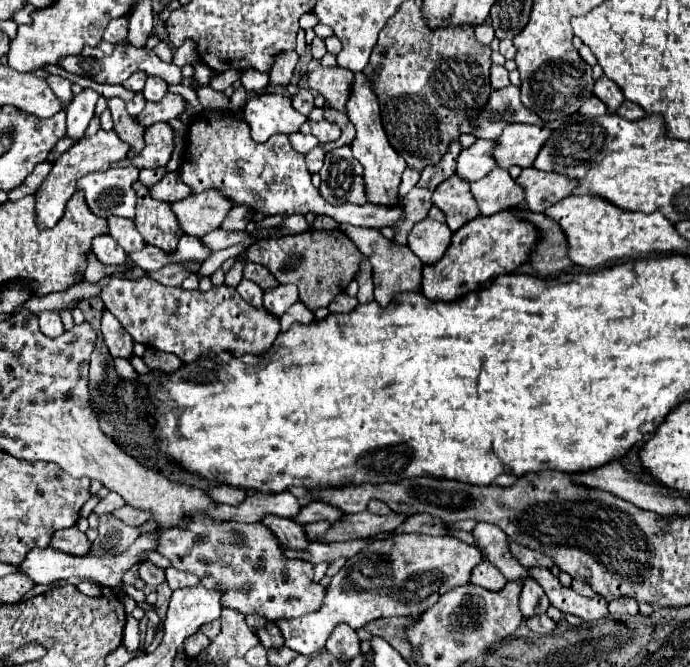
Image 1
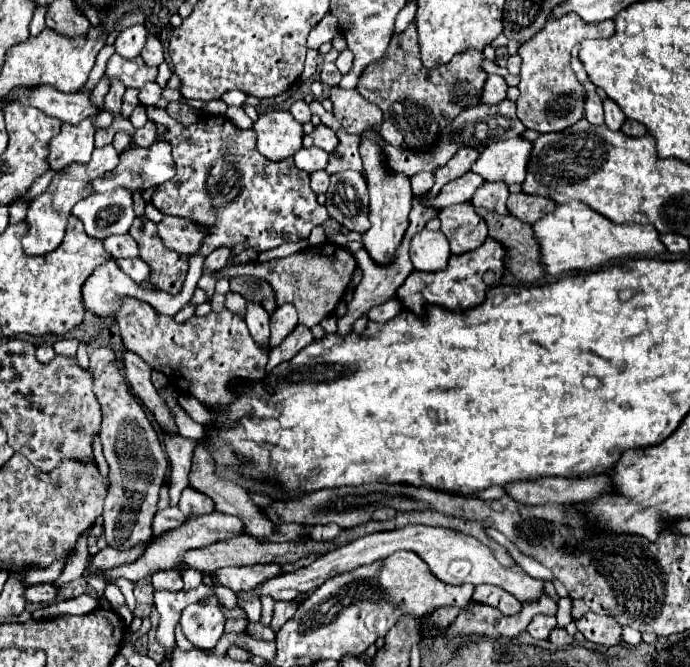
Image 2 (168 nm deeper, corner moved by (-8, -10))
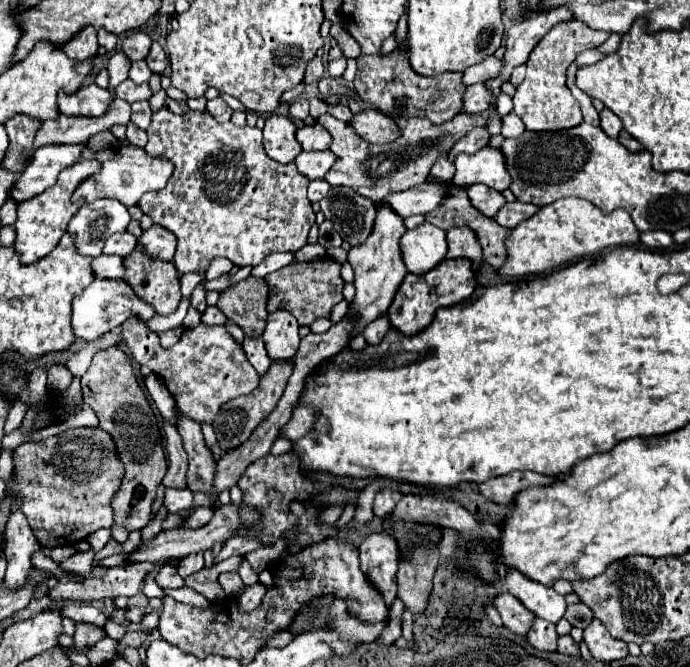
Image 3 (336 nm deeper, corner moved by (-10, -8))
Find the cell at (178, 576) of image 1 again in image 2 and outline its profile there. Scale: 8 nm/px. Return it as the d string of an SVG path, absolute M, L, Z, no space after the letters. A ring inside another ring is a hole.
M188 570L182 574L182 580L184 580L184 590L192 590L202 584L202 574L198 570Z

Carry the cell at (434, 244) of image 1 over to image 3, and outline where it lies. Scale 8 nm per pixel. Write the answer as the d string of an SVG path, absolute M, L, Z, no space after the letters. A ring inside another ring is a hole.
M428 222L406 230L400 238L402 260L412 274L434 268L446 256L446 248L446 232Z

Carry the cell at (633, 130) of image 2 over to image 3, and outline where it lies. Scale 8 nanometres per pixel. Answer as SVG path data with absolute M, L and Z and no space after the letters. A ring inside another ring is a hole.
M620 132L620 136L618 136L618 142L628 150L628 152L640 152L642 150L642 146L628 134L628 132Z

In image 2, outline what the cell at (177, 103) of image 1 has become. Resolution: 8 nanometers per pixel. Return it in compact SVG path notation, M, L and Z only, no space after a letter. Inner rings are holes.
M146 122L142 128L138 128L136 132L134 132L134 142L138 142L138 146L140 148L144 148L144 146L150 146L154 140L156 140L156 136L158 136L158 130L156 130L156 122Z

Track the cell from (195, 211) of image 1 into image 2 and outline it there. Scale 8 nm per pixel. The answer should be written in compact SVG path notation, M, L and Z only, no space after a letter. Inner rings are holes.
M164 216L162 222L158 222L158 234L162 242L168 248L186 256L192 256L200 250L206 232L208 230L204 230L202 224L180 216Z

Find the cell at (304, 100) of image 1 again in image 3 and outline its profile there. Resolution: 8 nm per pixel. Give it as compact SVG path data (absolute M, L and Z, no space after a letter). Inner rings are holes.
M298 98L296 102L292 102L292 104L290 104L290 116L304 120L304 118L308 116L308 100Z

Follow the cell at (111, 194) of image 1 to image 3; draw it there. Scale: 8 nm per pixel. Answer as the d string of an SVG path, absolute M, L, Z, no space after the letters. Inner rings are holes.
M96 200L94 204L84 204L78 210L66 232L74 236L78 254L96 258L102 254L106 238L126 230L128 222L130 214L126 206L118 204L118 200Z

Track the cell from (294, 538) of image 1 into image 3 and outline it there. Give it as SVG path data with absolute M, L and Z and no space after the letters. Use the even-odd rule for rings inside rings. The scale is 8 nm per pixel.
M178 410L176 428L182 436L184 450L188 452L188 488L192 492L210 492L216 462L212 460L212 452L206 448L200 424Z

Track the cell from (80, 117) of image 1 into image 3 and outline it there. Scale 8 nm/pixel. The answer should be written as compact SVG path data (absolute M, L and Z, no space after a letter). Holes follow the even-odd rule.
M62 144L38 148L38 152L34 152L32 160L20 174L20 178L16 178L10 190L10 198L20 204L54 186L58 174L82 156L84 146L86 144Z

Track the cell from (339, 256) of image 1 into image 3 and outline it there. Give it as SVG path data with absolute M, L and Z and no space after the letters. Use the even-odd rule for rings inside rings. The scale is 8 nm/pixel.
M318 258L312 262L292 262L286 268L280 268L266 276L266 282L270 286L270 298L268 298L268 312L276 310L288 310L294 314L300 326L310 326L316 318L330 318L332 308L344 298L342 286L344 280L340 278L340 264L332 258Z

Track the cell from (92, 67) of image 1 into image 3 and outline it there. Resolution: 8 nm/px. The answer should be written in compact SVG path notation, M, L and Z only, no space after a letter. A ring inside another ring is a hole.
M144 60L140 62L132 62L132 68L130 68L130 80L134 80L136 84L142 84L142 82L148 82L148 78L152 76L148 64Z

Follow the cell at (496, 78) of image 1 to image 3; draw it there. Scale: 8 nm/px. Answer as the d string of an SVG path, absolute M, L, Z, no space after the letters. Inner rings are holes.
M474 84L470 88L466 88L464 96L462 96L462 110L464 114L478 114L484 112L490 106L490 92L486 92L486 88L482 88L482 84Z

